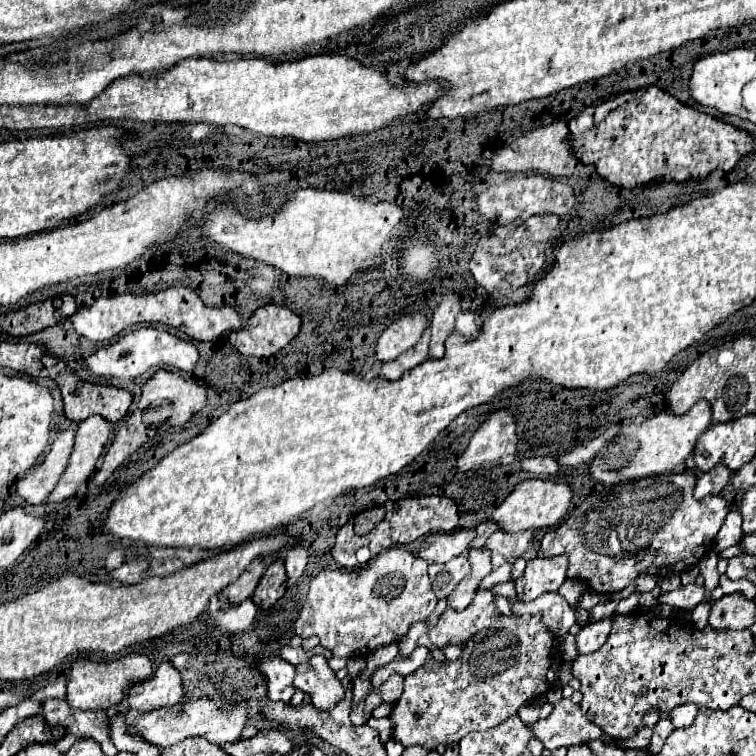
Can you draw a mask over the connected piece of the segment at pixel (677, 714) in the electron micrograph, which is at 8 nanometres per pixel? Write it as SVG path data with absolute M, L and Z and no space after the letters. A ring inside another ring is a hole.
M678 705L678 707L674 707L674 711L670 713L670 719L672 719L672 723L674 723L674 727L690 727L692 723L694 723L694 719L696 719L696 713L698 713L698 707L694 707L694 705Z

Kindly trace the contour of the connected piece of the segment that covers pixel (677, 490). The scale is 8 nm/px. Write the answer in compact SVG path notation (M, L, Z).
M692 473L658 475L658 477L618 483L610 487L608 491L592 493L556 529L544 535L540 553L542 557L566 555L570 561L566 577L584 581L592 591L600 595L618 593L630 583L634 583L638 579L638 571L634 565L638 563L638 559L646 557L648 551L658 549L650 575L682 573L686 571L686 567L696 565L712 549L714 537L718 529L724 525L724 519L728 515L728 503L720 495L708 495L706 499L700 499L700 501L694 499L694 483L696 483L696 477Z

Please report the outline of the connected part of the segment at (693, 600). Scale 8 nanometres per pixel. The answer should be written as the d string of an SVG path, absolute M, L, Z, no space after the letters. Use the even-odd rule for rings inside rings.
M691 583L677 590L661 594L657 601L675 608L692 610L703 599L703 595L704 587Z

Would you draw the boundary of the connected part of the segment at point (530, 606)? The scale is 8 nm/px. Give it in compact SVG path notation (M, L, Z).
M544 593L542 597L530 601L530 603L510 603L510 611L514 615L522 613L542 613L544 623L548 623L550 631L558 637L564 637L568 629L576 623L576 613L570 609L568 601L560 597L558 593Z

